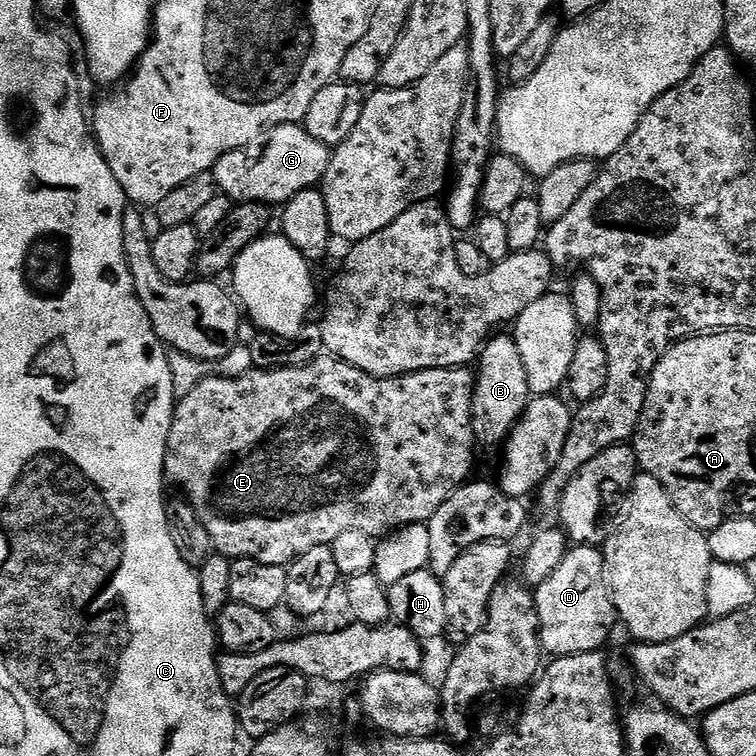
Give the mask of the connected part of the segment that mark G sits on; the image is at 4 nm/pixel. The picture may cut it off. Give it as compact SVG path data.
M300 124L273 128L267 140L268 145L257 160L248 161L249 153L244 150L227 152L212 169L217 189L233 202L283 206L294 194L317 187L323 181L328 163L332 161L333 149L329 145L318 142L318 138L310 138Z

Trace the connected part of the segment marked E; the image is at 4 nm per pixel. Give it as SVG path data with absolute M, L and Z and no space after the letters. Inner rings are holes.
M321 354L317 360L310 362L306 366L298 366L297 368L275 368L274 370L266 370L265 368L253 368L252 371L242 374L238 378L226 378L225 376L207 376L202 382L198 382L198 386L194 386L194 390L190 390L190 394L179 397L176 405L176 412L172 416L172 425L170 426L170 438L166 442L166 458L164 459L164 474L169 485L177 484L181 488L183 499L188 501L190 506L194 506L194 514L198 514L198 518L202 522L202 526L206 526L206 534L210 534L212 539L212 547L219 555L226 556L232 560L257 560L263 564L282 564L289 565L293 560L299 558L302 554L306 554L306 550L314 550L314 546L322 546L323 544L332 544L334 538L346 534L346 530L359 530L362 534L370 534L373 538L383 538L389 532L396 531L397 528L405 528L408 524L423 524L434 514L434 510L438 510L438 506L442 506L442 502L446 502L446 498L450 498L450 494L454 494L456 488L462 487L464 483L473 475L472 472L472 455L478 452L476 436L472 433L472 389L474 387L474 372L471 367L463 368L439 368L438 370L422 370L414 374L406 374L405 376L395 376L394 378L378 378L366 374L362 370L358 370L354 366L350 366L346 362L337 360L331 354Z

